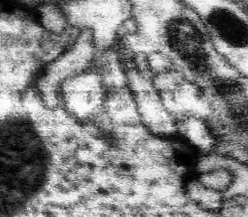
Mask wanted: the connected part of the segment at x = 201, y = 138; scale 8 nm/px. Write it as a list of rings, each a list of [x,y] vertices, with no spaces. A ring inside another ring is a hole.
[[[186,115],[175,122],[177,136],[186,141],[189,146],[201,155],[214,153],[217,140],[207,124],[207,121]]]

